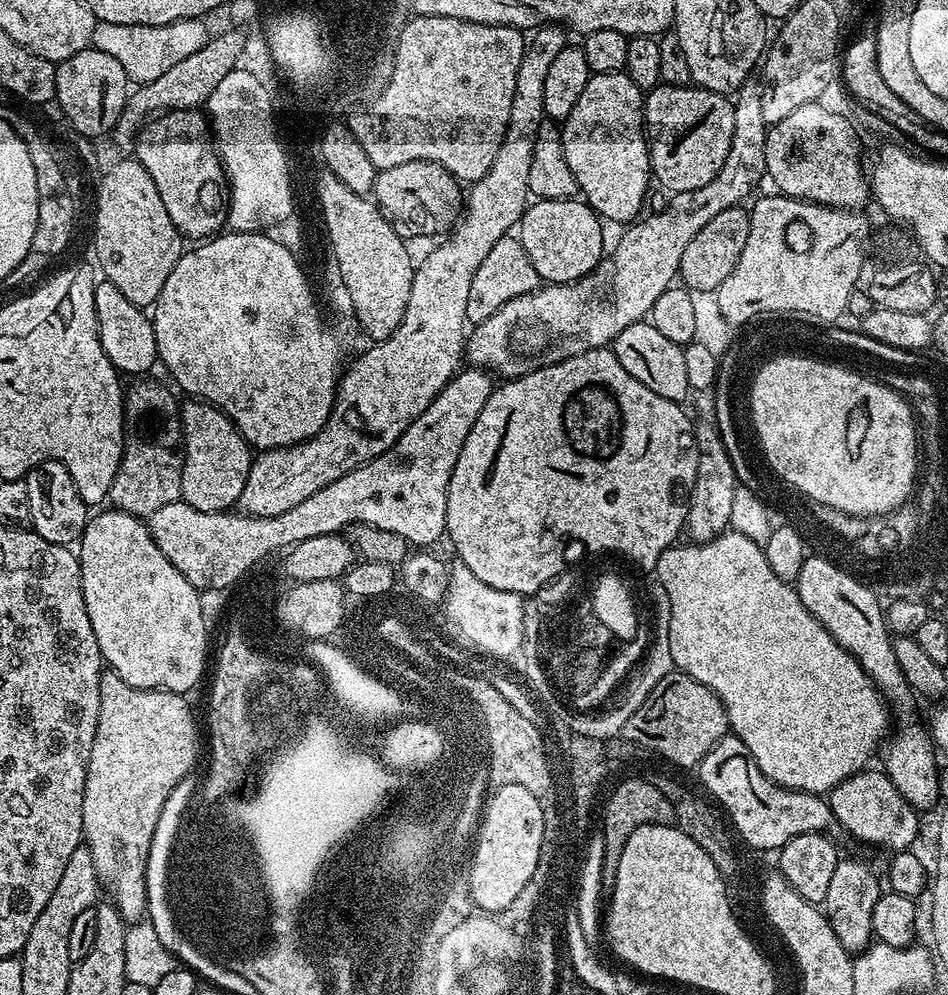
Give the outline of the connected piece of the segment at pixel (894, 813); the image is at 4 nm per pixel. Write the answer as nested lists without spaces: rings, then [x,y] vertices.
[[[872,771],[855,772],[827,793],[826,799],[832,808],[833,821],[866,844],[877,844],[880,848],[888,848],[887,850],[911,849],[920,832],[921,813],[910,806],[910,802],[906,802],[902,794],[898,794],[898,786],[890,782],[884,771]]]

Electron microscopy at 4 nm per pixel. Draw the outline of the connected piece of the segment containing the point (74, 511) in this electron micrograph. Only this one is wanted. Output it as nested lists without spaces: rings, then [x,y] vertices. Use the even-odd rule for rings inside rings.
[[[43,460],[31,468],[23,479],[30,497],[31,531],[46,538],[46,542],[75,545],[88,525],[90,508],[78,494],[78,486],[74,486],[70,470],[66,470],[66,466],[57,460]]]

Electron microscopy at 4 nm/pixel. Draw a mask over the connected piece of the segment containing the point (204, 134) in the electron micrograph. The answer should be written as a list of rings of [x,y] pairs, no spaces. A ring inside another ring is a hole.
[[[173,110],[140,129],[134,141],[134,156],[140,165],[154,178],[158,194],[166,205],[174,226],[178,226],[180,235],[185,238],[211,238],[228,223],[228,179],[224,177],[224,167],[220,155],[210,139],[210,124],[205,113],[200,110]]]

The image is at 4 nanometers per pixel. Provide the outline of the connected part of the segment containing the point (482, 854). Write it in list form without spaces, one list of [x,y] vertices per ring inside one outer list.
[[[502,785],[498,788],[500,804],[483,813],[478,829],[479,839],[474,844],[476,869],[471,870],[474,888],[484,908],[500,908],[520,892],[520,884],[530,882],[528,872],[536,864],[536,848],[540,848],[540,808],[532,800],[526,786]]]

